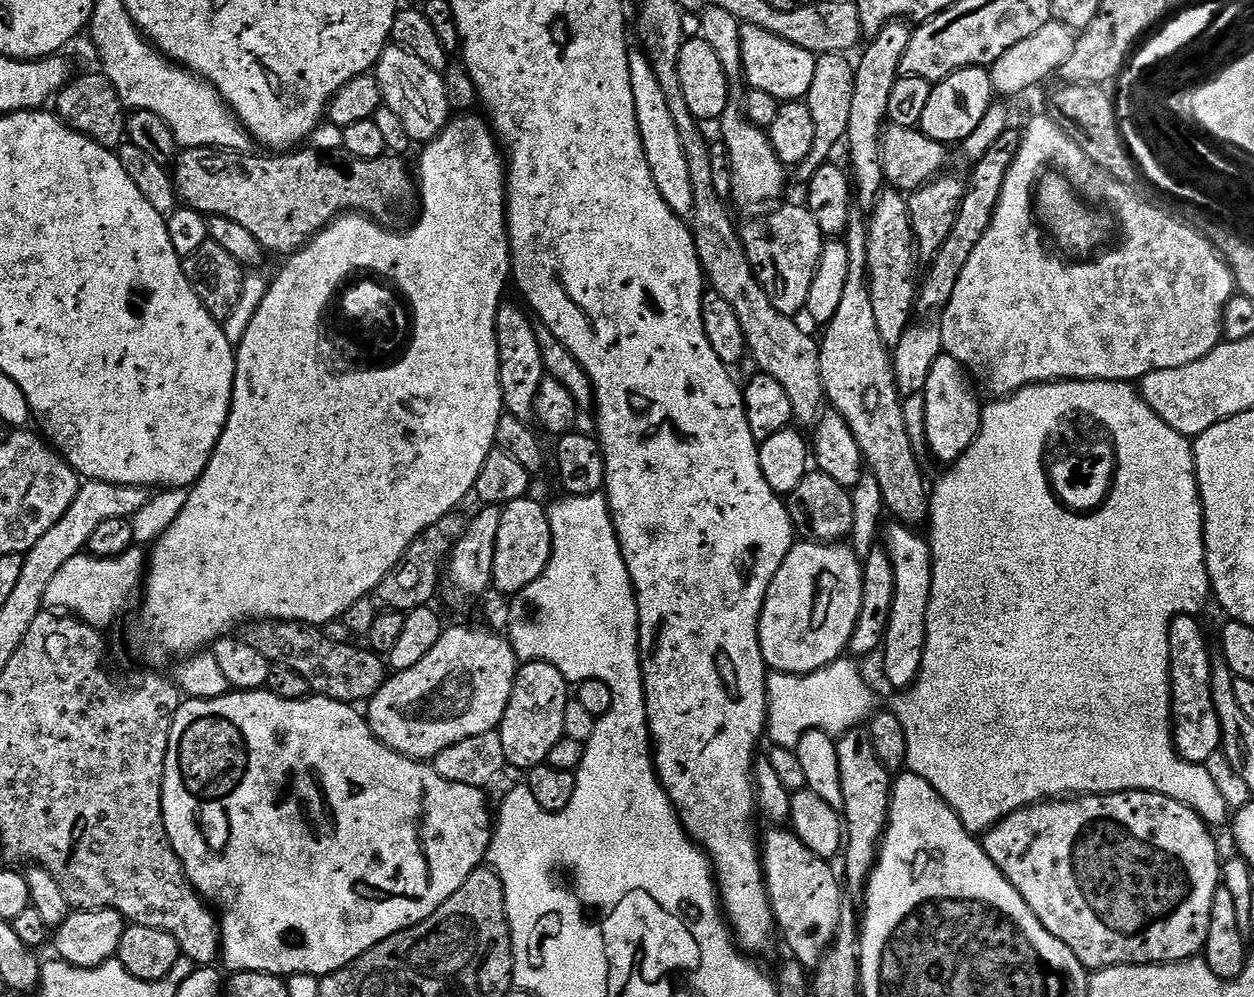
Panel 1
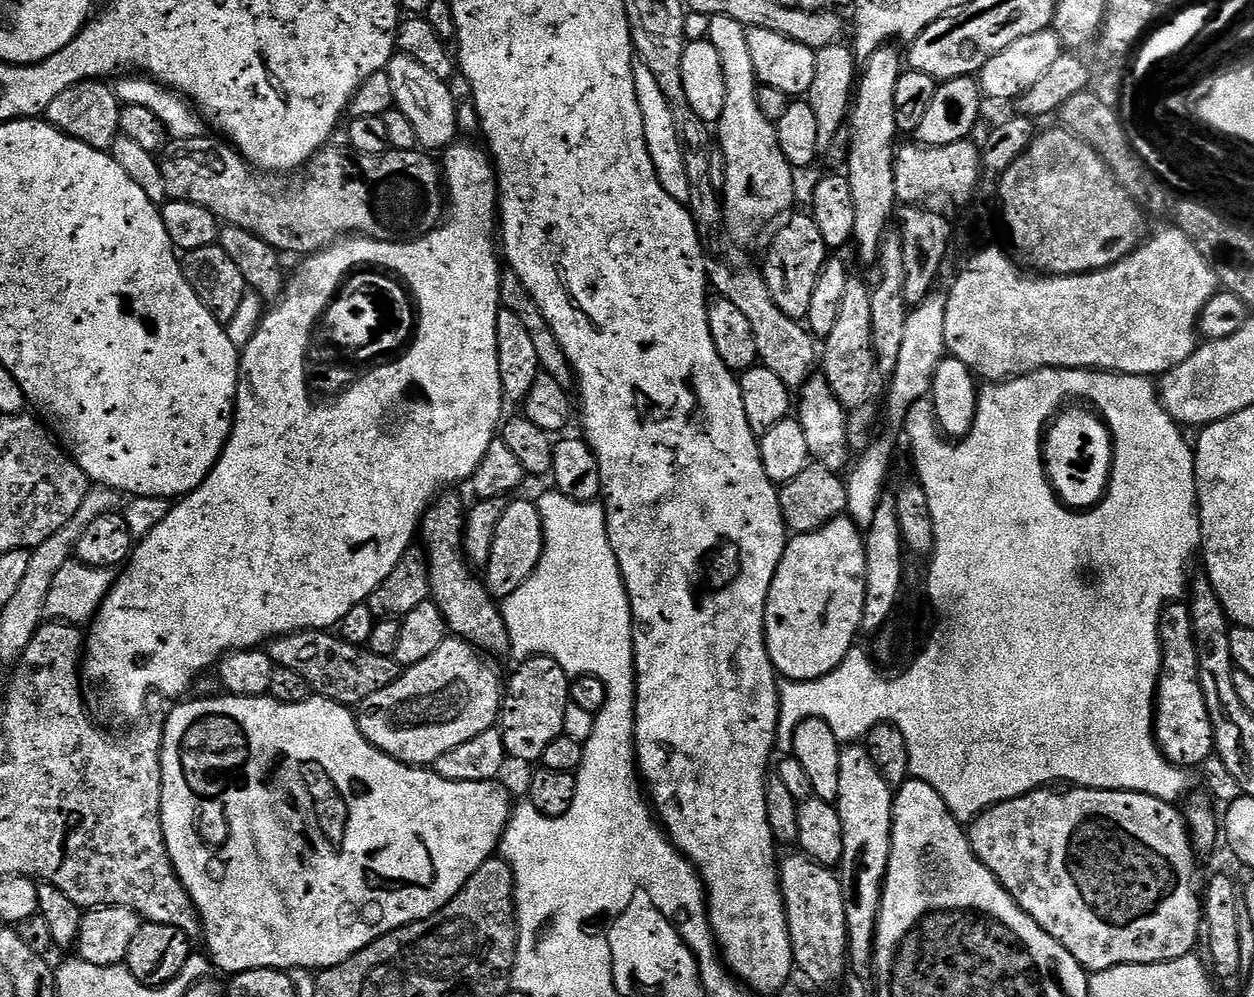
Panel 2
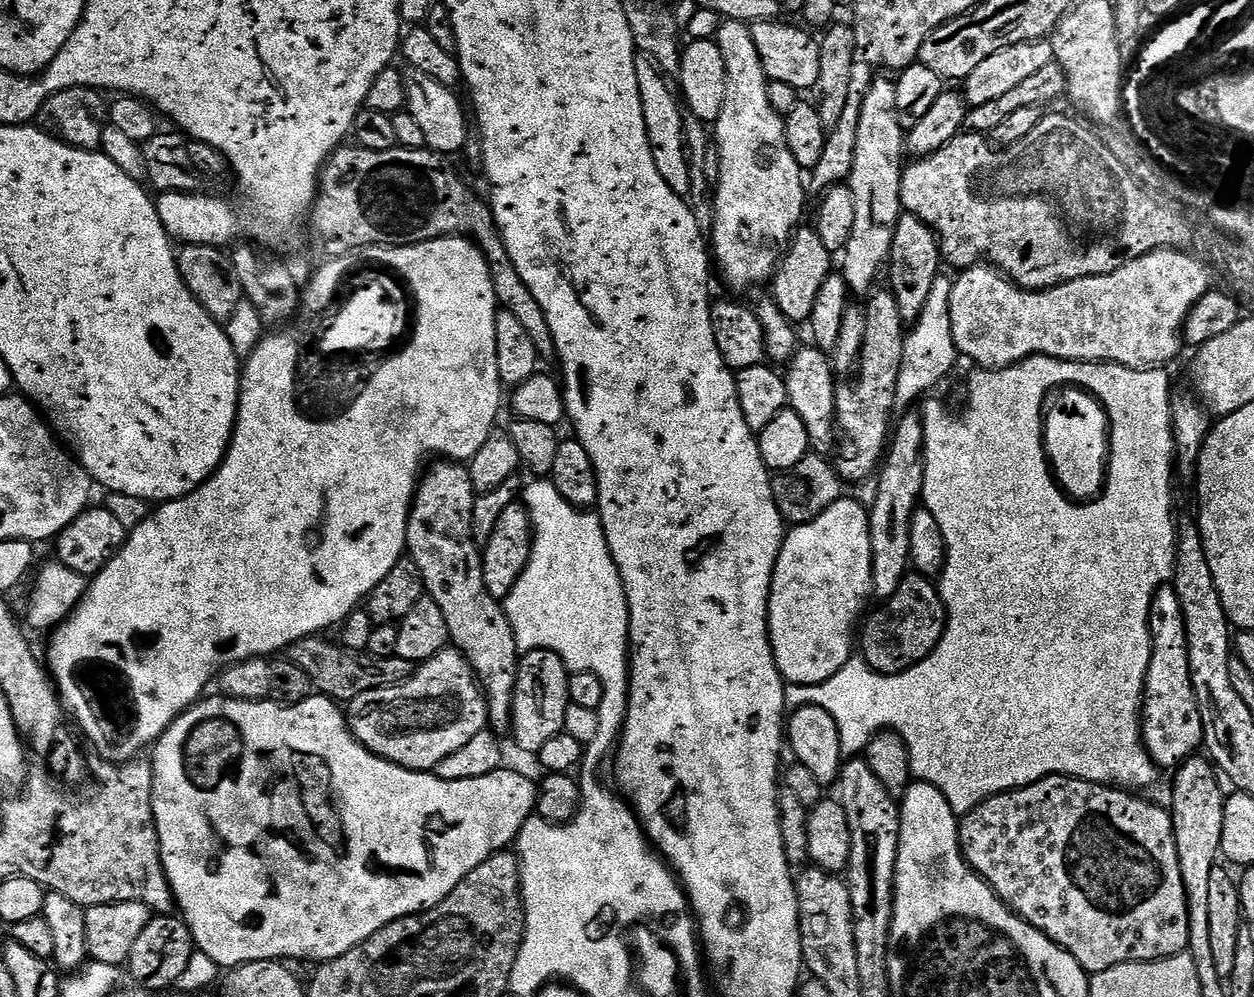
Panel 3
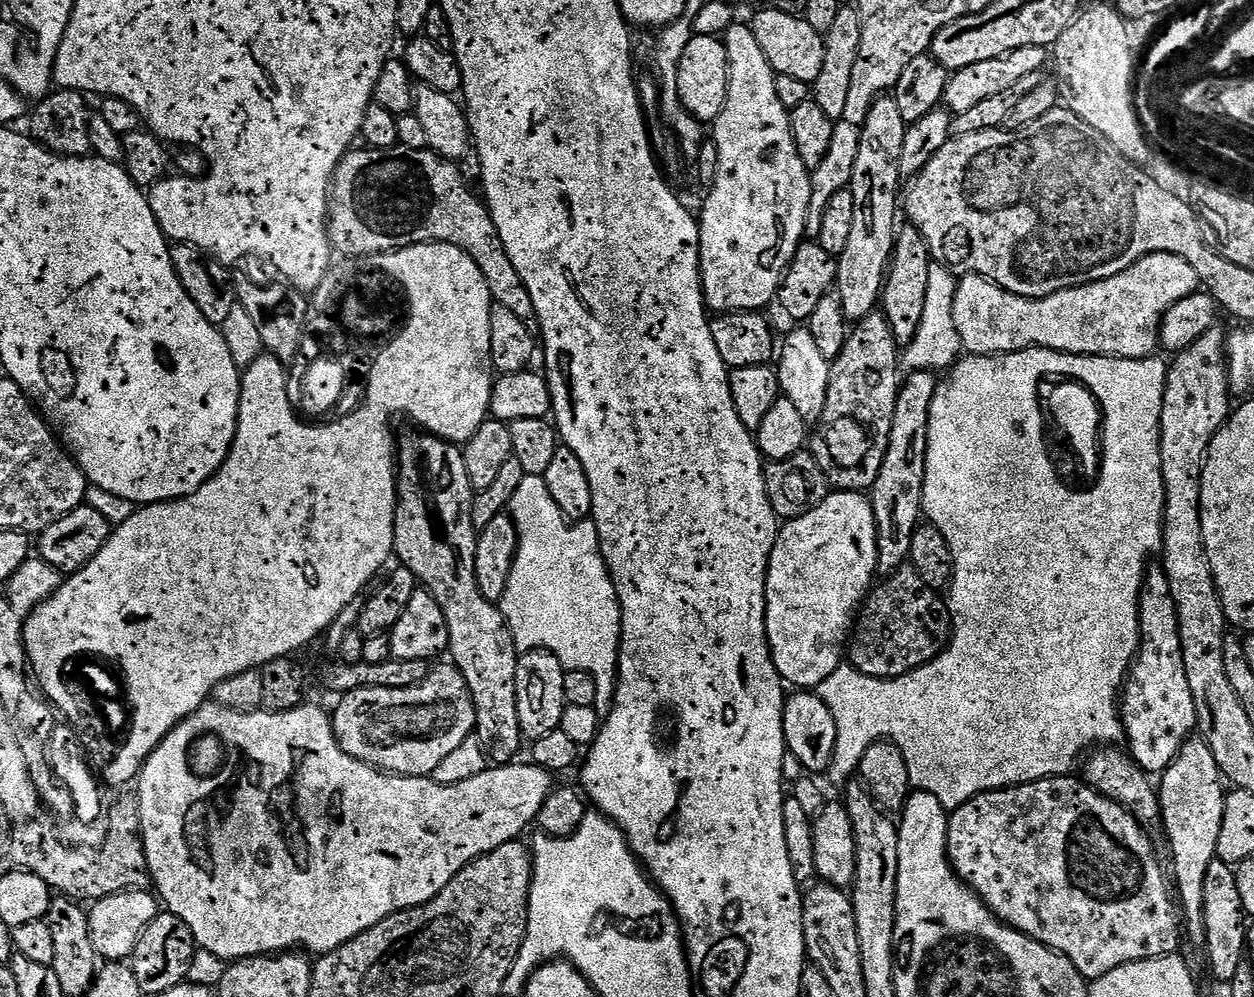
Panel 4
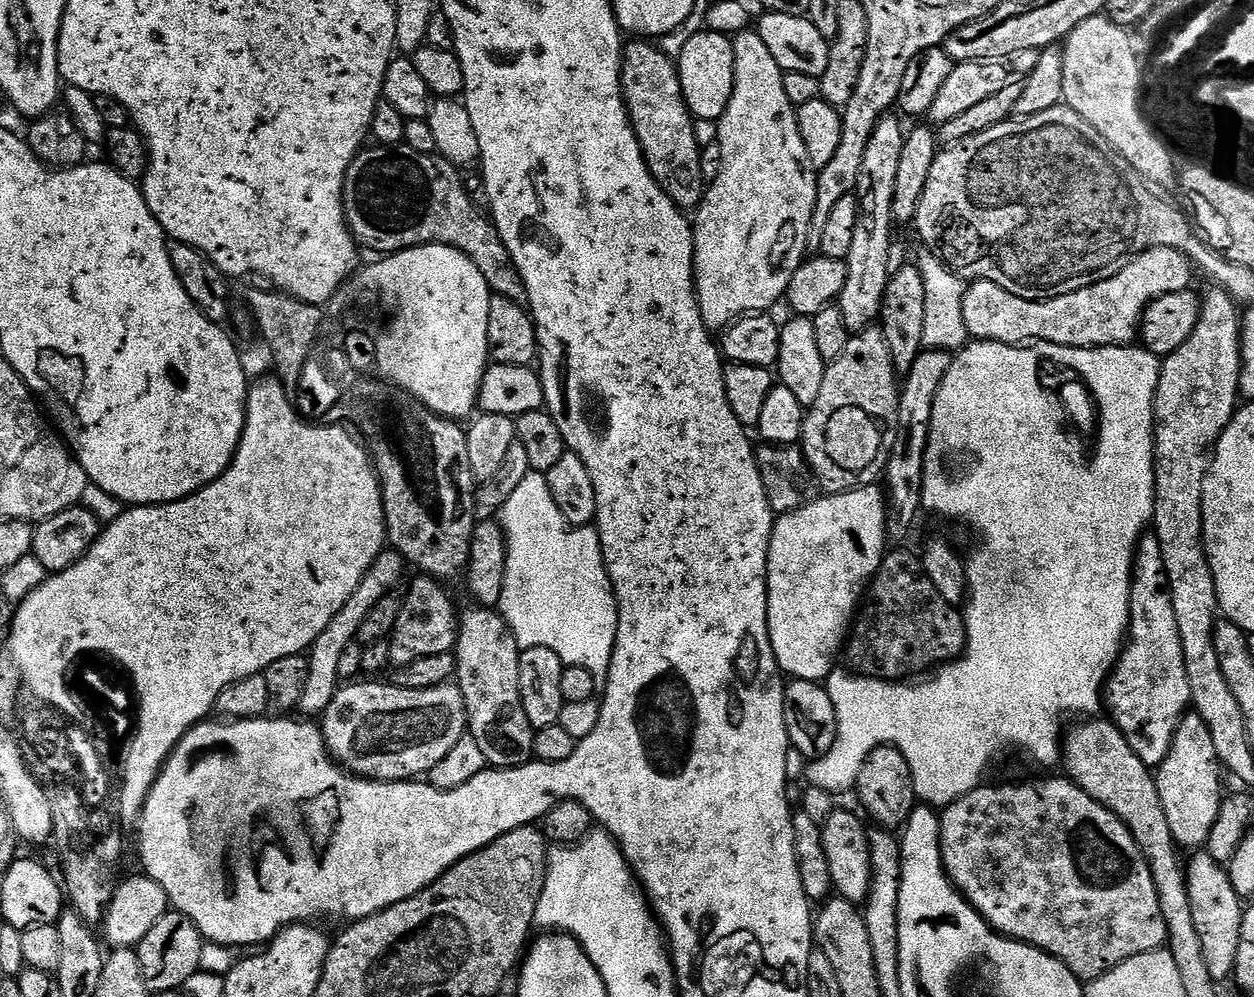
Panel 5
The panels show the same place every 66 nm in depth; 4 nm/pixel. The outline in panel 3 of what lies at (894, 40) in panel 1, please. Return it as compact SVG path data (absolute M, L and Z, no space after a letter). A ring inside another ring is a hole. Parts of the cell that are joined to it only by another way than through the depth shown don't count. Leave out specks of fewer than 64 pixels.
M880 74L877 75L876 79L872 81L870 90L866 90L866 98L862 102L862 118L858 118L858 146L854 150L854 170L849 174L847 178L848 187L854 190L854 231L850 234L850 242L846 242L842 253L842 259L844 259L844 269L842 269L842 275L846 283L848 284L849 293L853 297L861 296L861 298L867 297L869 293L877 287L876 275L881 275L882 269L885 267L888 255L892 249L892 243L894 242L894 230L898 226L898 218L902 215L902 209L900 207L900 183L902 182L902 174L906 167L906 128L902 123L900 118L900 112L896 108L896 103L898 102L898 94L896 93L896 81L895 79L889 78L887 80L887 75Z

